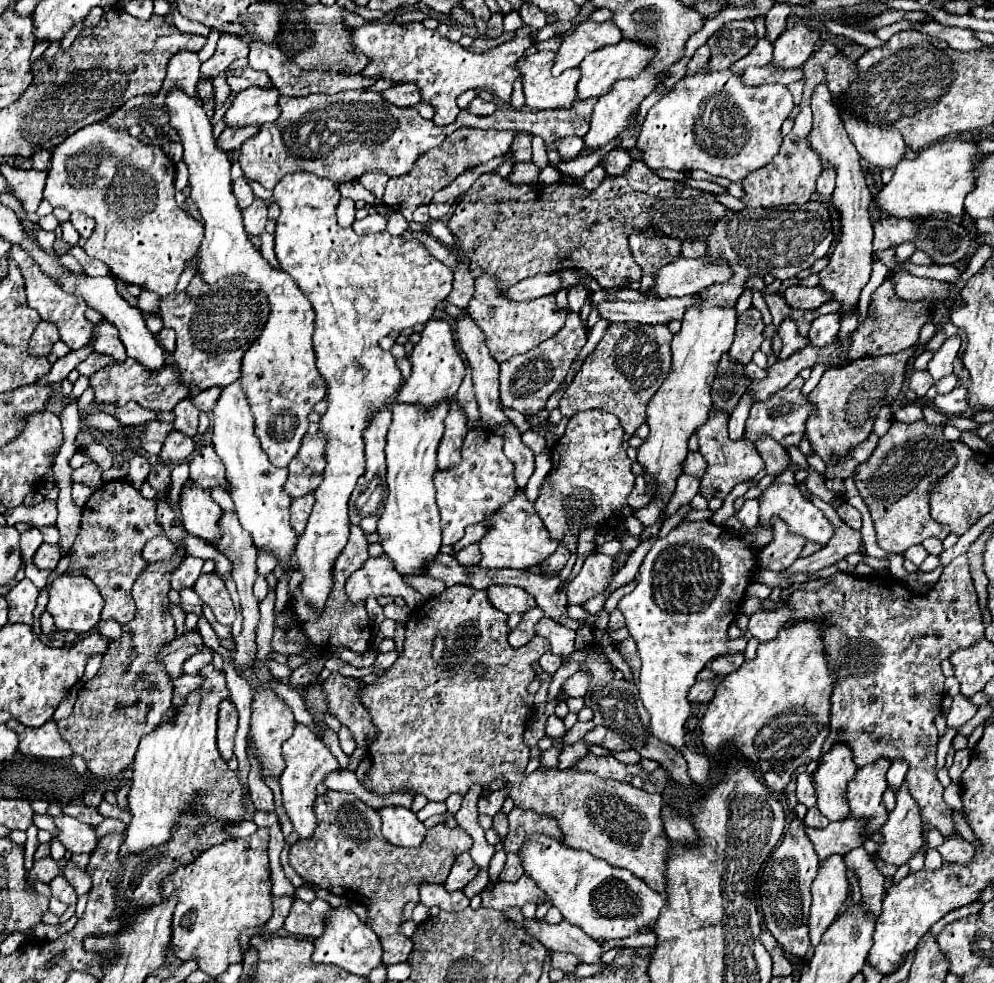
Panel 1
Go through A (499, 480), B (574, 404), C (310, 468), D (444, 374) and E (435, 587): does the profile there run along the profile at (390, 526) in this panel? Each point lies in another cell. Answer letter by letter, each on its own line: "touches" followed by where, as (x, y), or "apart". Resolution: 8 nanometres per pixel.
A: touches (437, 505)
B: apart
C: apart
D: touches (420, 405)
E: touches (413, 575)

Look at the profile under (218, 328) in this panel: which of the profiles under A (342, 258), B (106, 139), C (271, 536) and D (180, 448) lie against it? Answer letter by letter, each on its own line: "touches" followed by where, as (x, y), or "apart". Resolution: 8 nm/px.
A: apart
B: touches (168, 294)
C: touches (229, 383)
D: apart

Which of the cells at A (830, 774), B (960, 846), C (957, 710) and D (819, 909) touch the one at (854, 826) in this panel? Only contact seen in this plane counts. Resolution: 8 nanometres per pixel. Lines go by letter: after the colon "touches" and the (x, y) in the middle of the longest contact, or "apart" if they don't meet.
A: touches (840, 820)
B: apart
C: apart
D: touches (832, 854)

